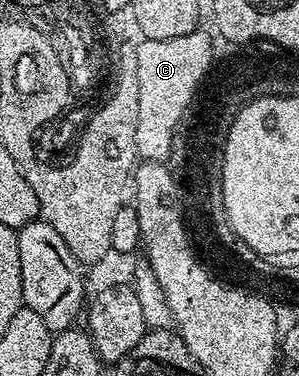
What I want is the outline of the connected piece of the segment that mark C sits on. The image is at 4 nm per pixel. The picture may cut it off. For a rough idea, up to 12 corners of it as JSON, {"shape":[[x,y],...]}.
{"shape":[[197,29],[141,38],[136,153],[164,163],[167,131],[212,63]]}

